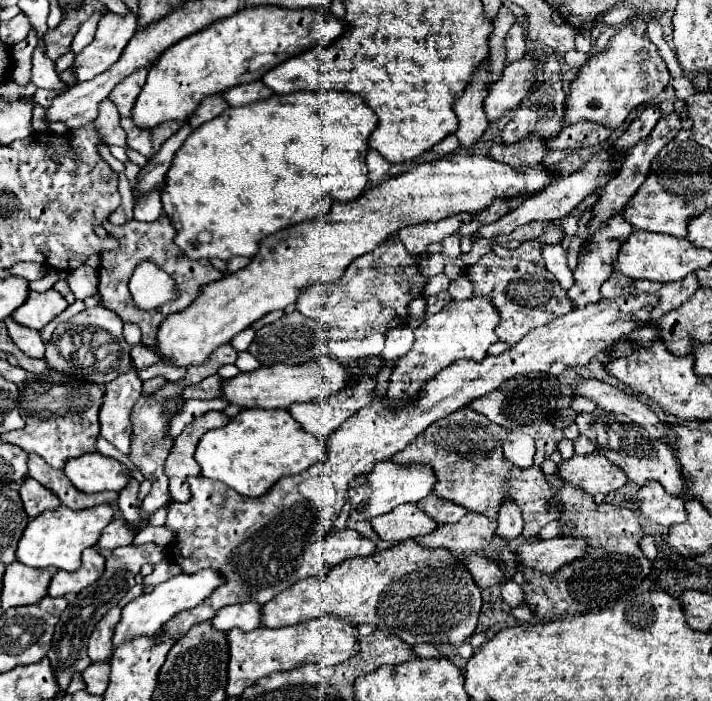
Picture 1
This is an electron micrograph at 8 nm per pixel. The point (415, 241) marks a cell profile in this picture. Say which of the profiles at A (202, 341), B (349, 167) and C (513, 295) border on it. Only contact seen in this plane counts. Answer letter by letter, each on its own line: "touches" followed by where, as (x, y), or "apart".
A: touches (435, 221)
B: apart
C: apart

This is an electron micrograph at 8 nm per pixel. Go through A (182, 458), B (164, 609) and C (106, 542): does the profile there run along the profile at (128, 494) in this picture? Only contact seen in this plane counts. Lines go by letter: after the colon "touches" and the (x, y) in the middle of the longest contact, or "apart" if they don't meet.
A: apart
B: apart
C: touches (128, 524)

